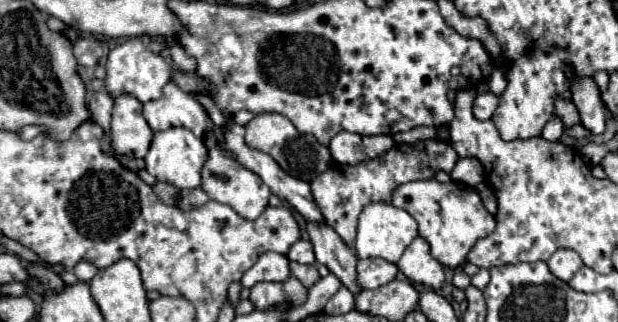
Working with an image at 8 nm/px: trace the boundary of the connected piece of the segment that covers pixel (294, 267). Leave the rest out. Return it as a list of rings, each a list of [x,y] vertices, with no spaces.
[[[291,262],[289,268],[291,268],[291,274],[293,274],[305,288],[311,288],[311,286],[319,280],[319,272],[317,272],[317,266],[315,266],[315,264]]]

